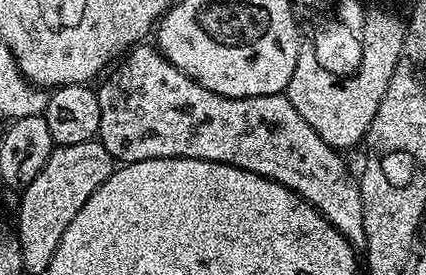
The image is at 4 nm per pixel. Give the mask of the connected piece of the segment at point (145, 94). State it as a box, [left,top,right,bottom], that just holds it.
[97,45,366,249]

